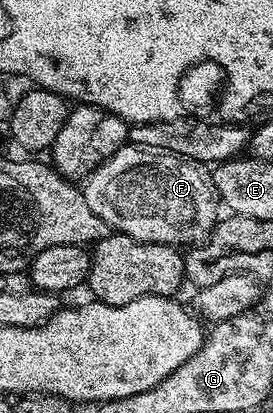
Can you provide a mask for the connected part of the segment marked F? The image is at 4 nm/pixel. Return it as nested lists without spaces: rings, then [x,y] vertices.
[[[129,143],[110,155],[86,178],[82,192],[90,211],[102,218],[109,230],[146,243],[203,245],[222,217],[221,198],[203,164],[143,145]]]

